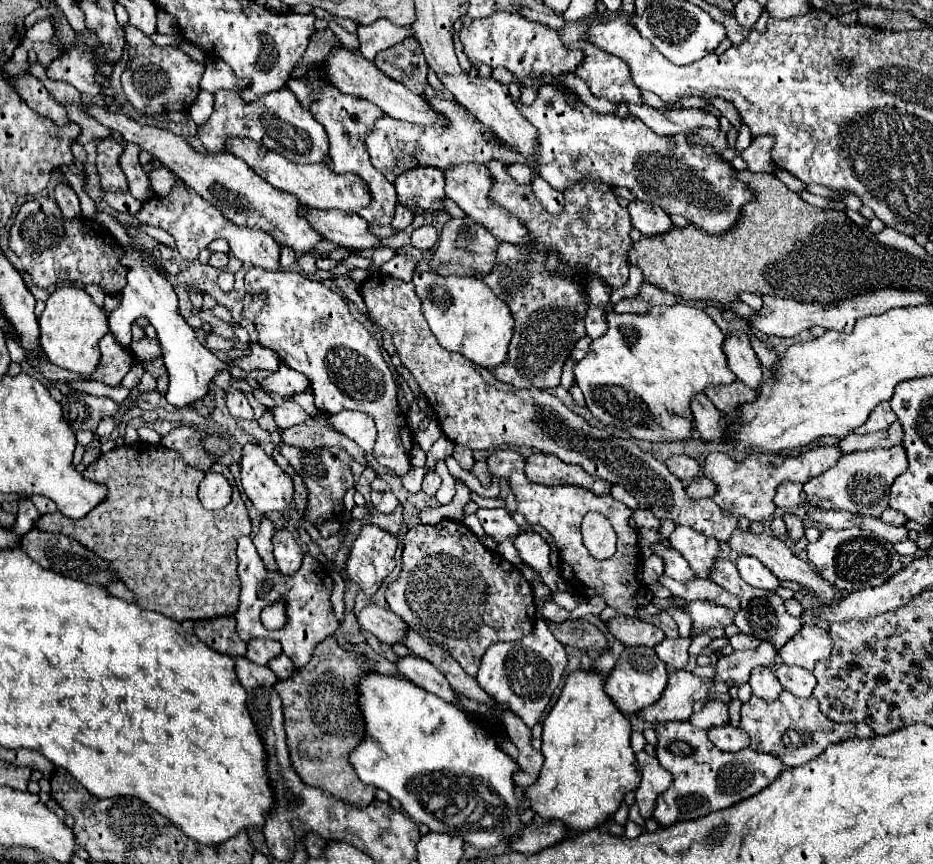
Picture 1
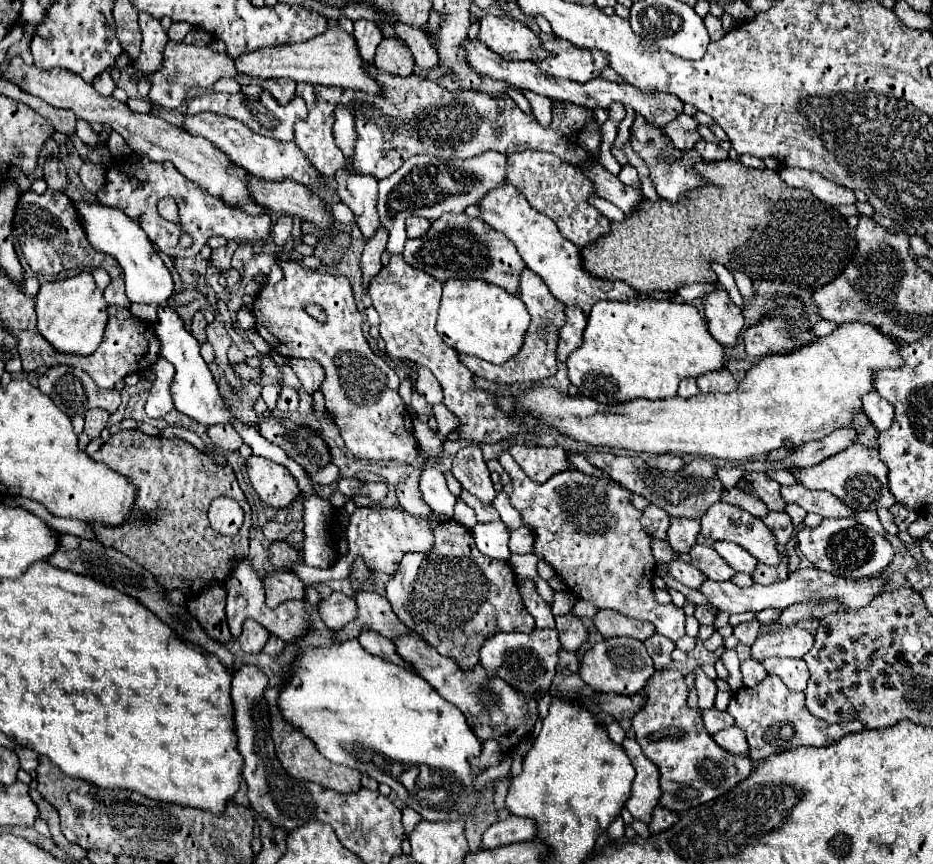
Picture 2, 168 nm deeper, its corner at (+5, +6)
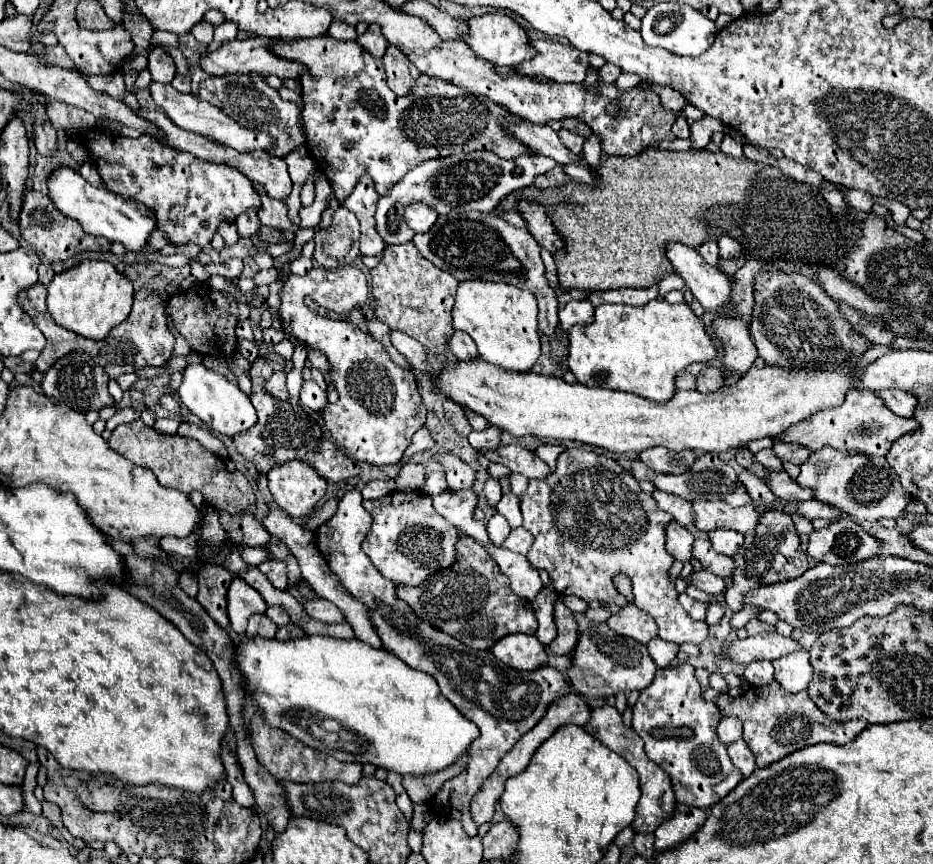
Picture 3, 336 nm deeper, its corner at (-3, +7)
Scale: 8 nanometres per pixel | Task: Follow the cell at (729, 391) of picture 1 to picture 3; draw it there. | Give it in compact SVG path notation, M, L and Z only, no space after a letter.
M704 366L704 370L698 374L698 392L716 392L724 386L724 374L716 366Z

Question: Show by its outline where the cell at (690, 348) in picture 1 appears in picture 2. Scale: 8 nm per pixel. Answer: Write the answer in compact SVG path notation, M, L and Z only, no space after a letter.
M634 299L630 303L618 301L598 301L584 329L582 345L572 351L566 359L568 379L580 389L582 395L598 399L600 403L624 403L630 399L666 399L674 397L680 379L700 377L708 371L718 371L724 367L722 345L708 333L706 321L700 317L698 309L688 303L674 303L668 299Z

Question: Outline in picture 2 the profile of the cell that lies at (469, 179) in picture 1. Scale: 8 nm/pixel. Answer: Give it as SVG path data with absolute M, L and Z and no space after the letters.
M506 183L506 187L498 187L498 191L490 191L490 195L486 195L486 199L480 203L482 207L482 221L490 223L490 227L494 227L496 231L502 231L508 239L512 239L518 247L518 253L522 255L524 263L528 265L528 269L532 269L534 273L538 273L542 277L542 281L550 287L552 295L562 301L564 305L576 305L580 307L586 315L590 313L592 305L598 301L630 301L636 299L638 293L628 287L626 283L612 283L608 279L598 279L594 275L590 275L588 271L584 271L582 265L582 257L580 251L574 243L570 243L566 237L562 237L562 233L558 231L556 223L546 217L544 213L538 213L526 199L522 193L518 193L518 189L514 189L510 183Z

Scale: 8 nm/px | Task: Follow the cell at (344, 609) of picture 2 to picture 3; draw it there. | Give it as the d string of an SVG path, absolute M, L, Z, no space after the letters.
M314 598L314 600L306 602L304 604L304 610L314 620L320 620L320 622L326 622L326 624L344 622L344 614L338 610L338 606L334 606L332 602L326 602L322 598Z

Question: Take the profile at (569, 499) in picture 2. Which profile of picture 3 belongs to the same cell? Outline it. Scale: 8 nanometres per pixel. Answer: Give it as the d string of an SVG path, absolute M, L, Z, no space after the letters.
M568 448L562 456L558 456L558 466L548 478L528 482L526 492L520 496L520 508L524 516L522 526L534 534L534 546L528 552L528 560L534 568L548 570L558 594L626 606L630 604L630 600L614 586L614 576L624 574L632 582L632 604L656 620L660 638L674 644L702 644L706 640L708 624L704 620L692 620L688 616L688 612L678 602L674 584L668 580L668 570L674 558L664 548L664 528L672 520L672 516L658 510L654 498L642 492L634 476L616 460L594 450Z

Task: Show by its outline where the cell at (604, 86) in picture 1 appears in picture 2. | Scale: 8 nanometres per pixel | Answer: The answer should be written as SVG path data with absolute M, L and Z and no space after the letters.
M552 39L542 43L542 47L550 53L546 59L536 61L536 65L554 77L570 79L576 83L586 83L590 79L600 77L602 69L608 67L606 57L602 53L586 51L566 43L564 39Z

